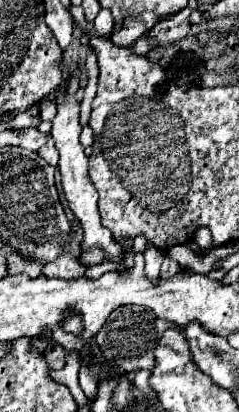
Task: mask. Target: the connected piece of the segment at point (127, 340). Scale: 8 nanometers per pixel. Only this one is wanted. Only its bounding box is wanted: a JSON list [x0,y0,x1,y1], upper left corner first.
[92,306,182,374]

